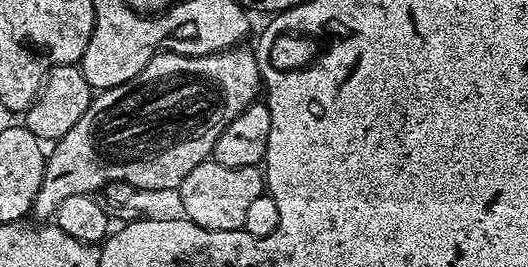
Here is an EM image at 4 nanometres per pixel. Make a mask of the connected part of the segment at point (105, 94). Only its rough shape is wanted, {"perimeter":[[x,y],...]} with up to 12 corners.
{"perimeter":[[252,49],[158,52],[48,151],[32,213],[178,189],[262,93]]}

